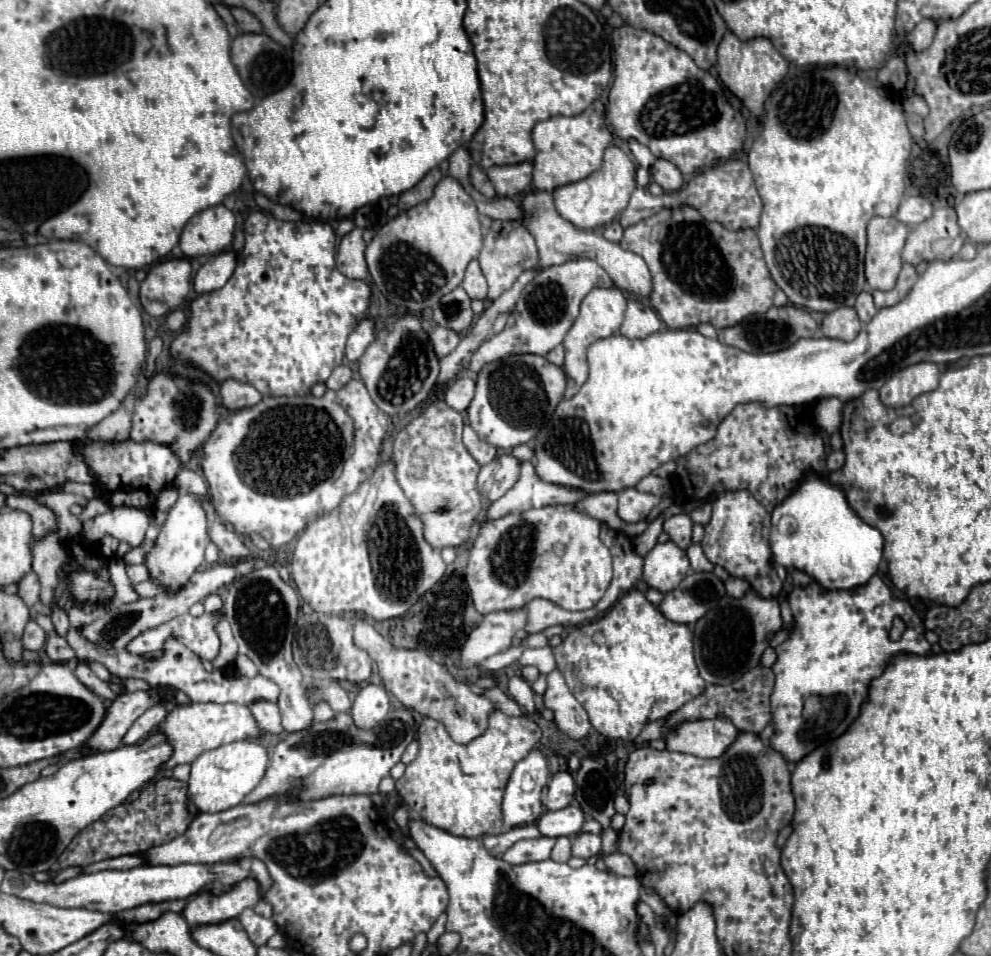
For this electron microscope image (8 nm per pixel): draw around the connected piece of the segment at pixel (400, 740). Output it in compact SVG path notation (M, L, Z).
M405 708L391 710L387 718L381 720L371 730L357 728L347 712L337 712L327 722L313 722L313 728L305 728L305 732L287 734L275 746L263 782L243 802L257 804L257 800L265 800L265 796L277 796L277 792L293 792L297 788L301 788L301 796L305 796L305 800L321 800L321 796L335 796L335 794L377 794L381 778L385 778L389 770L401 760L403 750L413 738L415 738L415 720L413 714Z

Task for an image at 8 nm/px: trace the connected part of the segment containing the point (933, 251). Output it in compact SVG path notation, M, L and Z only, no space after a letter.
M937 208L933 216L917 224L903 248L903 260L917 266L927 260L951 260L965 244L965 234L957 226L953 208Z

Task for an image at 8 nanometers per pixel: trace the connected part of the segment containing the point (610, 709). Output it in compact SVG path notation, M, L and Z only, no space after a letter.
M639 590L627 592L599 620L569 630L567 638L553 650L557 668L565 676L569 690L587 710L593 728L607 738L635 740L649 722L665 718L669 712L681 708L705 690L705 682L701 680L693 658L689 626L673 624L669 618L661 616L657 606L653 606Z

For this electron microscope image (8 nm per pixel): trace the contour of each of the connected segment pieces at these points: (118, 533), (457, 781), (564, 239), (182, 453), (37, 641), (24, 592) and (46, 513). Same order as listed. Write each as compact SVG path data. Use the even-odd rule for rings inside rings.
M111 508L103 516L97 516L83 524L83 538L87 542L99 542L105 534L111 534L119 542L137 546L145 538L145 530L151 524L151 520L153 512L149 508Z
M493 710L489 714L489 724L485 734L477 736L469 744L457 744L445 730L445 726L433 718L423 718L417 730L419 740L419 754L407 766L405 774L395 782L395 790L405 802L405 806L415 812L423 822L437 826L453 836L465 838L481 838L485 834L501 834L503 828L503 814L501 814L501 800L509 780L513 766L525 758L535 744L541 740L541 728L529 716L507 716L501 710Z
M549 192L525 194L521 200L521 208L527 212L523 224L529 228L529 232L533 234L533 238L537 242L539 264L543 268L549 268L553 264L565 264L575 258L589 258L589 260L595 260L597 264L601 264L601 268L605 268L605 272L609 274L609 278L613 280L613 284L617 288L633 290L633 294L639 298L647 298L651 294L653 282L651 282L651 274L649 274L645 260L639 254L623 250L619 244L605 240L601 234L597 234L593 230L581 230L581 228L573 226L571 222L567 222L565 218L561 218L553 206L553 196Z
M171 372L155 374L149 380L145 396L135 404L135 414L133 414L129 440L171 444L171 450L183 462L187 462L193 456L193 452L215 430L215 426L219 422L217 406L219 406L219 400L211 394L211 390L207 386L193 384L187 378L175 376Z
M29 620L25 626L25 632L23 632L23 646L27 650L41 650L45 646L45 642L47 642L45 630L35 620Z
M35 572L27 574L21 582L19 582L19 596L25 600L25 604L31 608L39 602L39 578Z
M29 494L23 496L9 496L7 506L15 510L23 510L33 520L33 538L45 538L51 532L57 532L57 518L53 516L51 508L43 506Z

